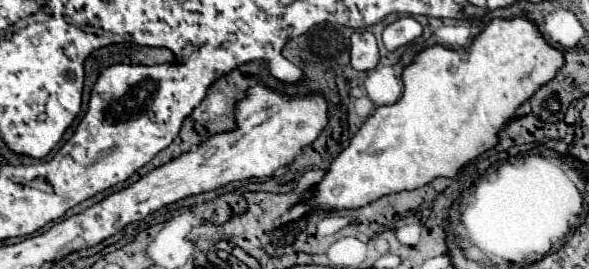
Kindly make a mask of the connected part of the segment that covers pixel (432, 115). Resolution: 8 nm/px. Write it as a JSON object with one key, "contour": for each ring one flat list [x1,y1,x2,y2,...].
{"contour":[[517,16,513,20,491,20,487,28,471,42,471,48,467,46,461,50,447,50,445,46,437,44,423,50,421,54,417,54,415,62,403,70,403,96,395,104,379,106,375,114,367,118,367,122,351,138,349,146,333,160,311,196,303,200,311,204,311,208,301,220,283,224,275,232,273,244,293,244,297,234,305,228,313,214,355,210,379,200,381,196,421,188,439,176,453,178,469,160,477,158,481,152,497,144,499,130,505,128,505,124,513,118,515,110,523,102,527,102,543,84,547,84,559,72,561,64,563,54,551,48,537,26,523,16]]}

